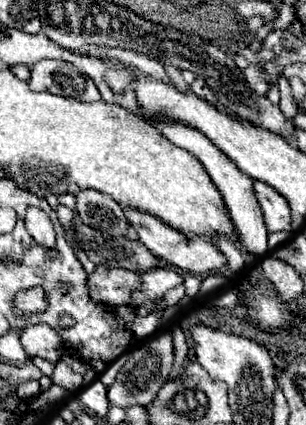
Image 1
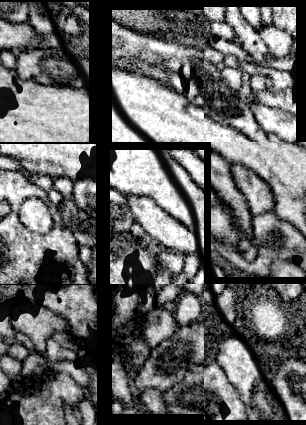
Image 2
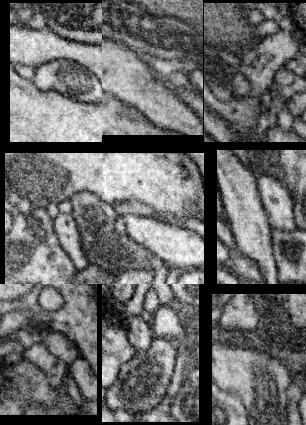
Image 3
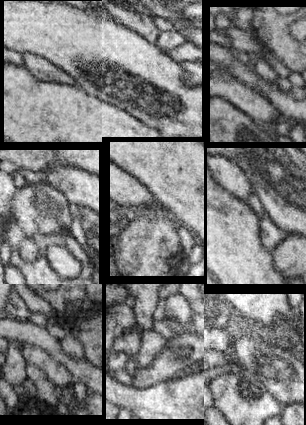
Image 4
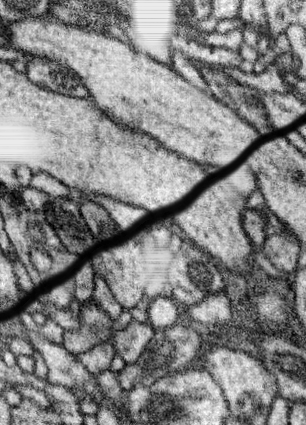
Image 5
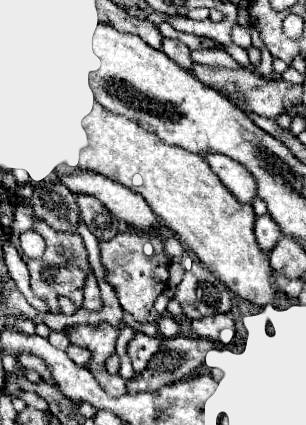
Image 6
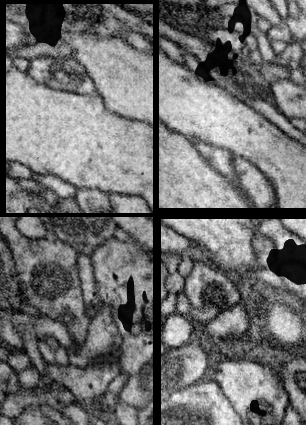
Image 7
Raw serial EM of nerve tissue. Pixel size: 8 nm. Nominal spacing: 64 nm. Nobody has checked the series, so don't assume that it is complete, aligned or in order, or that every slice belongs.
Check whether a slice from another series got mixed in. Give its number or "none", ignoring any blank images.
none

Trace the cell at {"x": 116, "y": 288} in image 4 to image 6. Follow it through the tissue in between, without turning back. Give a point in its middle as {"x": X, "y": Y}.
{"x": 93, "y": 301}

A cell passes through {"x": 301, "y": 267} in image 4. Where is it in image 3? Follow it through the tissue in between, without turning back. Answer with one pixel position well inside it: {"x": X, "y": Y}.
{"x": 303, "y": 311}

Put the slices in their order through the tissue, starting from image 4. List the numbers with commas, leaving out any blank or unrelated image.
4, 6, 5, 7, 2, 1, 3

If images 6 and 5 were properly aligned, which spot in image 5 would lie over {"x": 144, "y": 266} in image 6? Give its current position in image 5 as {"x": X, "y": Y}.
{"x": 136, "y": 250}

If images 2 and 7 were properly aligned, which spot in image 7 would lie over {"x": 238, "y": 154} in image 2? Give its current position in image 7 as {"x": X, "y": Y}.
{"x": 247, "y": 150}

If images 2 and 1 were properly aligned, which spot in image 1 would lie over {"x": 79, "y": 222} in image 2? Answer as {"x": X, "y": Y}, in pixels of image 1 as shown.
{"x": 84, "y": 236}

